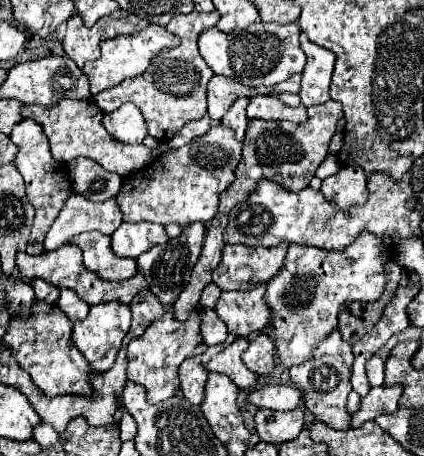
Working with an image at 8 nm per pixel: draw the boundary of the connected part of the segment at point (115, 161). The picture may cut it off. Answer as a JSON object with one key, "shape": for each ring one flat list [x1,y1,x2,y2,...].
{"shape":[[63,100,55,104,53,108,41,108,41,106,23,106,23,118,33,118,37,124,43,126,45,136,51,144,51,154,59,162,71,162,73,158,91,158,99,162,105,170,115,172,119,176,129,176,139,172,139,168,145,168,147,164,155,162,159,156,171,152,171,146,167,142,161,142,155,150,143,146,143,144,119,144,119,140,113,140,111,134,103,128,103,110,97,108,93,100]]}

